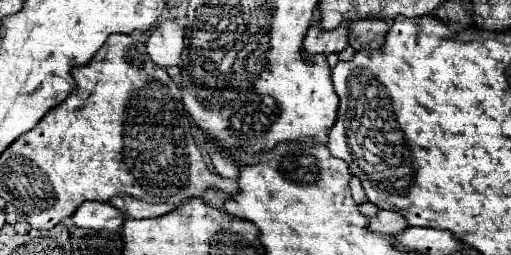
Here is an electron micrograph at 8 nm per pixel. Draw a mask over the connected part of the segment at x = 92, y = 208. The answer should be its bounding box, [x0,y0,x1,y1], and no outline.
[71,202,125,230]

